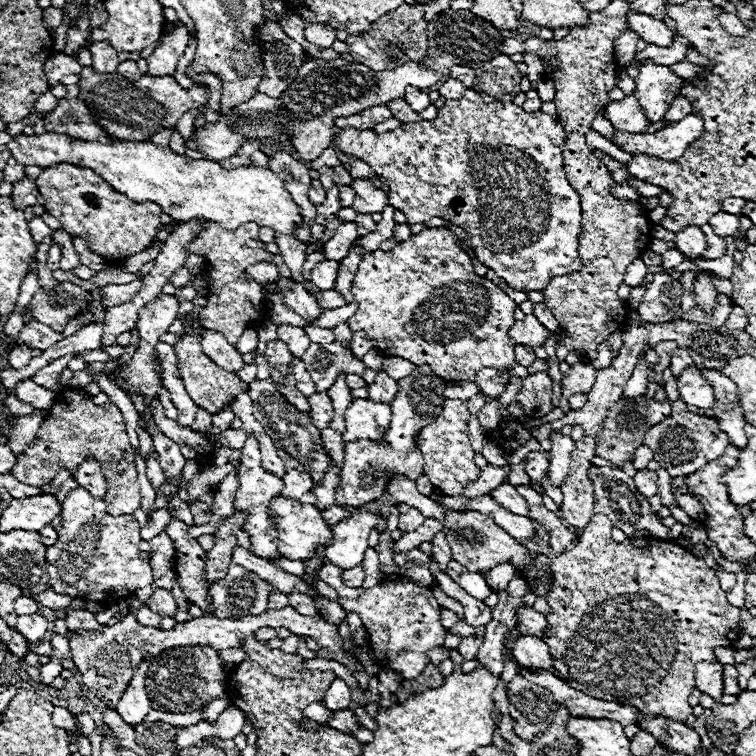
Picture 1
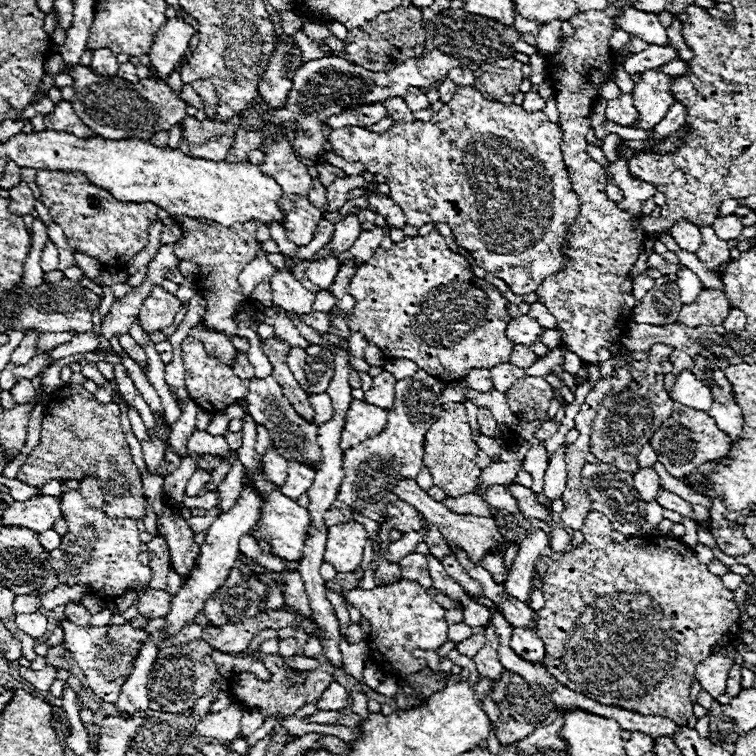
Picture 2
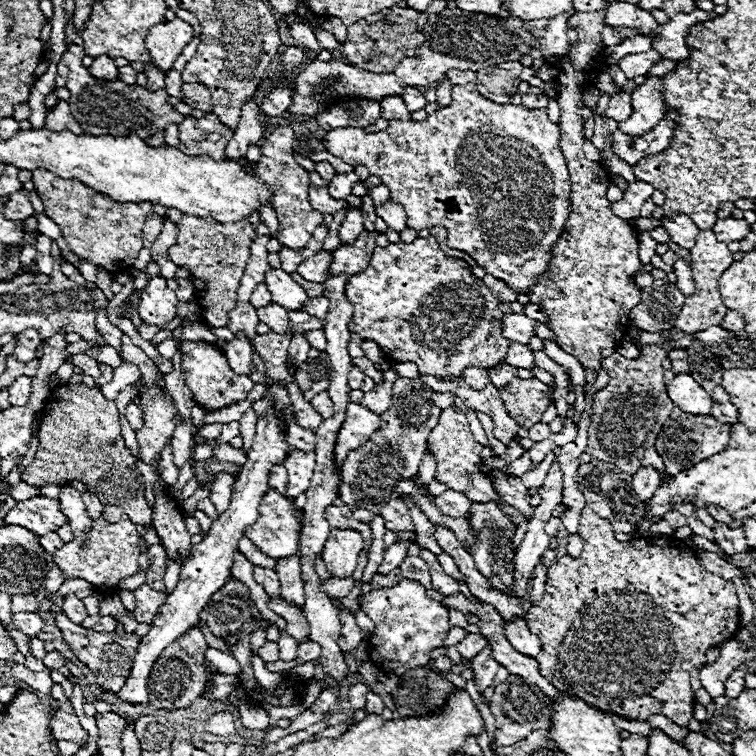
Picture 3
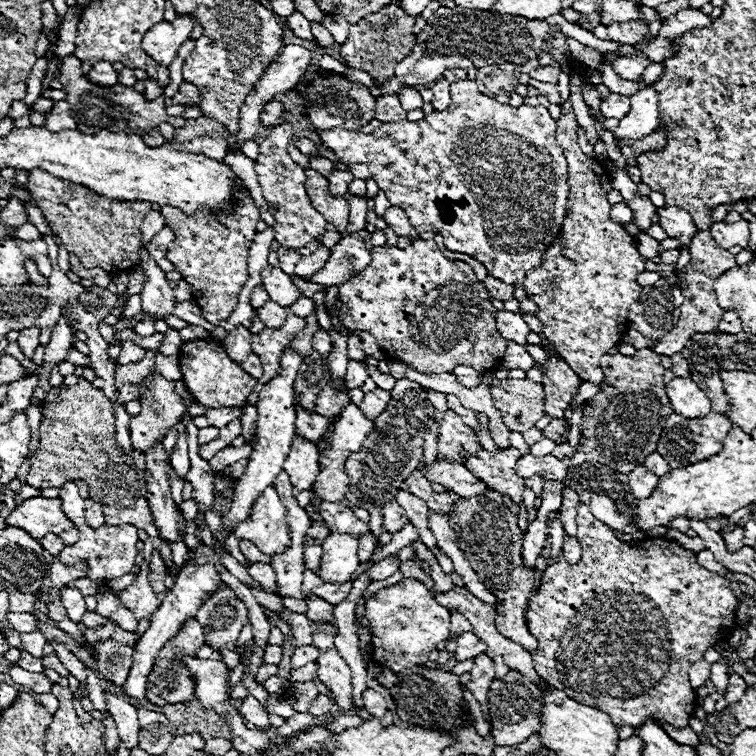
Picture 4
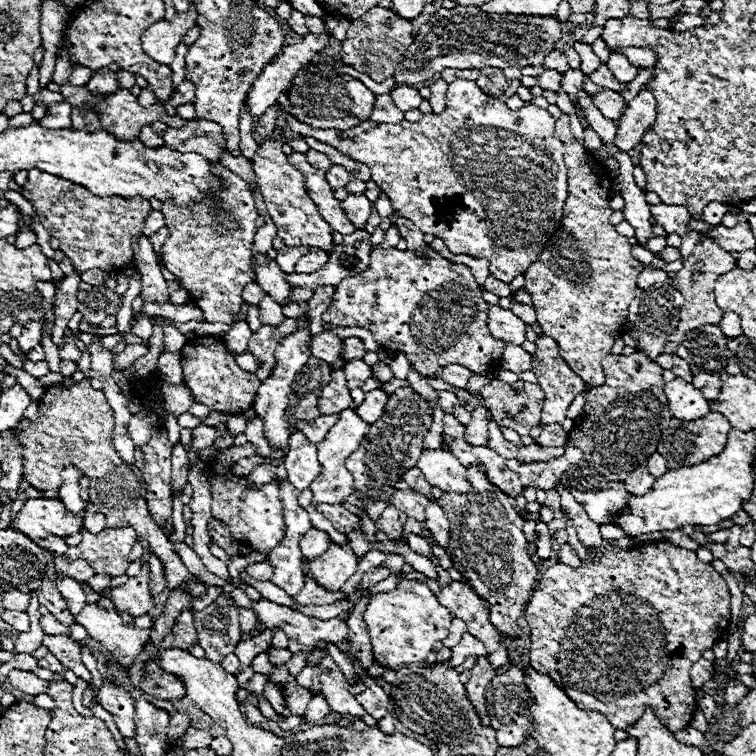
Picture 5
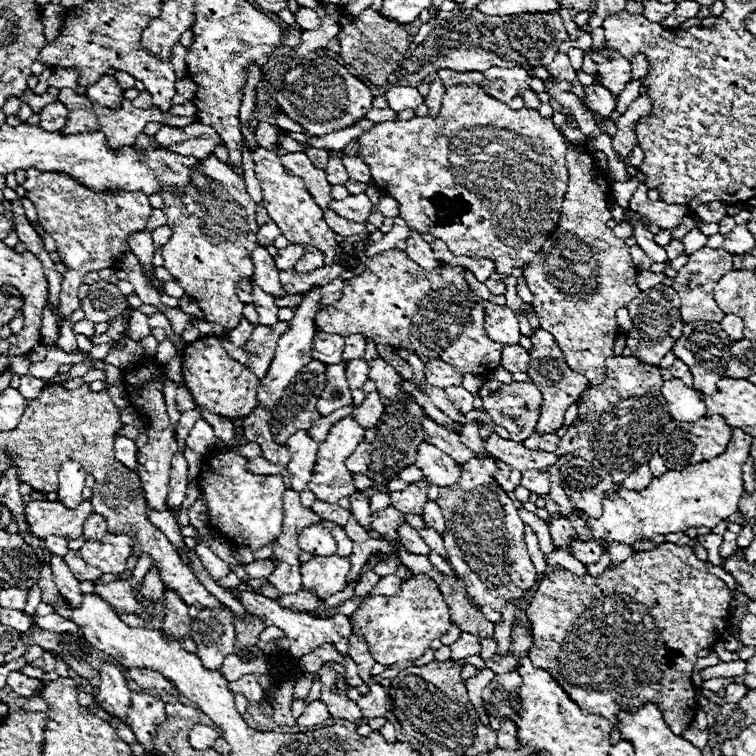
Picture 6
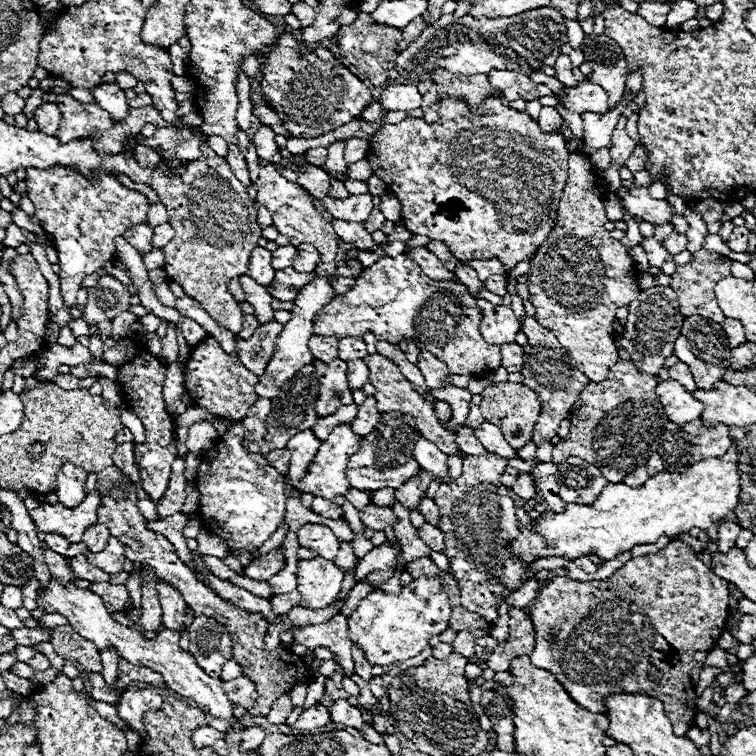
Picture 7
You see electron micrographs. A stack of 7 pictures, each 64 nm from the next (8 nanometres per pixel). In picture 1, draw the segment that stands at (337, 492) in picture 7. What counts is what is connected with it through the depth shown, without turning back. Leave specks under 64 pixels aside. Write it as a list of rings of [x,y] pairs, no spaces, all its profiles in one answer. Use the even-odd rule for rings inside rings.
[[[354,398],[346,410],[346,432],[342,438],[344,442],[382,442],[390,426],[390,420],[390,404],[374,402],[370,398]]]

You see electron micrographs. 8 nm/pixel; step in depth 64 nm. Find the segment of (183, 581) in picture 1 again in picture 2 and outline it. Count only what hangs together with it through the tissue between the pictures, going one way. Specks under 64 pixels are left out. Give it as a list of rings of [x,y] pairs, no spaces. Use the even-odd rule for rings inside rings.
[[[164,506],[164,514],[158,516],[158,532],[170,546],[172,568],[182,576],[182,580],[186,580],[200,556],[200,546],[194,542],[194,534],[188,522]]]

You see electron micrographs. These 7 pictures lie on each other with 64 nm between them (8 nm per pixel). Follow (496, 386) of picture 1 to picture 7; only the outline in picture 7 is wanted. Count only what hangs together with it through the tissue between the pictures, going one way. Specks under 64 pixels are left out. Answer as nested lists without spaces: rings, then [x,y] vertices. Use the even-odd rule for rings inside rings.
[[[420,350],[420,356],[418,356],[418,368],[420,372],[424,374],[426,378],[426,386],[430,388],[444,388],[446,384],[446,378],[450,376],[450,370],[448,366],[438,360],[436,356],[432,356],[428,350]]]

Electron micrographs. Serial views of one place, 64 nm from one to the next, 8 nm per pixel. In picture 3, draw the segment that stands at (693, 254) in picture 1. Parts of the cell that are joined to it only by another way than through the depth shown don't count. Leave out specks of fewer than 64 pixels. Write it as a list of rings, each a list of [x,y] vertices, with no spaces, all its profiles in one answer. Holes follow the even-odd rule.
[[[678,214],[678,216],[670,218],[670,220],[664,220],[664,228],[666,228],[666,232],[670,234],[670,238],[678,246],[690,250],[696,244],[698,228],[696,228],[696,224],[686,214]]]

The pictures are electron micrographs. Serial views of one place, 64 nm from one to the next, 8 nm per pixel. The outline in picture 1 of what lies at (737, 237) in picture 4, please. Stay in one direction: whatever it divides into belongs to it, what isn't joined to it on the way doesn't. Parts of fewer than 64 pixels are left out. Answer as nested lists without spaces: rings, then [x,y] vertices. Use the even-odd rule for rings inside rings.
[[[720,210],[720,214],[714,214],[708,224],[714,228],[714,234],[718,234],[718,236],[732,236],[732,234],[736,234],[736,230],[740,226],[738,220],[740,218],[736,214],[724,214]]]

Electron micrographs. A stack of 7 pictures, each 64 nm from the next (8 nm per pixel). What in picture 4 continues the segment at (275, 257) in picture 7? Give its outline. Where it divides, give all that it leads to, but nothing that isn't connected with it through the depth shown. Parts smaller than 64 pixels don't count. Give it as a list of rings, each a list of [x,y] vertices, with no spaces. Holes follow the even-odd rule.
[[[318,238],[316,242],[308,242],[308,246],[300,248],[300,250],[290,250],[290,248],[278,248],[278,256],[280,256],[280,268],[286,272],[286,274],[294,274],[294,268],[298,264],[300,258],[308,256],[308,254],[314,254],[318,250],[318,246],[322,244],[322,238]]]

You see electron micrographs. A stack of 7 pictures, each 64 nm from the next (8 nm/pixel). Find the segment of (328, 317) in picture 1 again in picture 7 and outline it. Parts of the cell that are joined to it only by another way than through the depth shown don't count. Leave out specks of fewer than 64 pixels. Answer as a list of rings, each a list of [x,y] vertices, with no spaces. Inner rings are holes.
[[[270,322],[270,324],[262,324],[260,330],[256,330],[256,334],[252,334],[252,338],[248,340],[236,340],[238,344],[238,360],[252,370],[256,376],[264,374],[272,354],[274,354],[274,344],[278,334],[282,332],[284,324],[280,322]]]

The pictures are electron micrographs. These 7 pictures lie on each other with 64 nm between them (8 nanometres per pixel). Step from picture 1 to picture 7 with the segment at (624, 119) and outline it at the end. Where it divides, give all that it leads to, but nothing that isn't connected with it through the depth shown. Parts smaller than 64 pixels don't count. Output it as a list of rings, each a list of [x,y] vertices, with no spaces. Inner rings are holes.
[[[578,82],[576,88],[558,90],[558,94],[566,96],[566,108],[572,112],[596,112],[606,114],[608,112],[608,94],[602,86],[596,86],[592,82]]]

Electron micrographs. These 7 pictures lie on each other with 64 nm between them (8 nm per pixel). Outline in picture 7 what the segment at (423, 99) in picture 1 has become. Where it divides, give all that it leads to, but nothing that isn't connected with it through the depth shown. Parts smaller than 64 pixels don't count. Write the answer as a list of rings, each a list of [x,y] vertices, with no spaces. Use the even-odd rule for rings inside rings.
[[[390,84],[382,90],[380,102],[384,110],[414,110],[420,108],[422,94],[412,84]]]

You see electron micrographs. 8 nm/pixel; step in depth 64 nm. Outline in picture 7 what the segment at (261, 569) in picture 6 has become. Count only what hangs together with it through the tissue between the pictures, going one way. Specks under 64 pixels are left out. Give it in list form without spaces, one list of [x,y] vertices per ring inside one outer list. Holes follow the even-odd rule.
[[[276,548],[264,556],[258,556],[250,566],[244,568],[244,574],[248,574],[248,578],[252,580],[270,580],[282,566],[284,566],[284,556]]]

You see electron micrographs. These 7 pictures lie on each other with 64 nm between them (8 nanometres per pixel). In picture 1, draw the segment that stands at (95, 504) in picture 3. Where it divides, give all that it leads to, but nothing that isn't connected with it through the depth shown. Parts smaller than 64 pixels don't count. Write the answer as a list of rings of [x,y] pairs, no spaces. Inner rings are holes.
[[[86,458],[76,474],[74,474],[76,482],[86,488],[92,496],[100,496],[104,498],[106,494],[106,478],[104,478],[104,472],[102,472],[102,464],[96,460],[96,458]]]

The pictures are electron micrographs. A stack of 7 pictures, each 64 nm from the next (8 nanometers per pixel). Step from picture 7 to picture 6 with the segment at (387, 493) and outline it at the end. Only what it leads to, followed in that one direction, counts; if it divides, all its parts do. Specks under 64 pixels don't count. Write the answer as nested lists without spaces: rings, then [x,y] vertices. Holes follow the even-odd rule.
[[[374,494],[370,498],[370,510],[372,512],[380,512],[380,510],[384,510],[388,506],[390,506],[390,496],[388,494]]]

